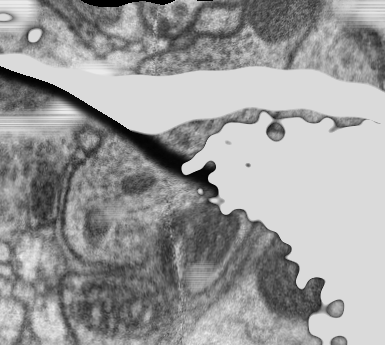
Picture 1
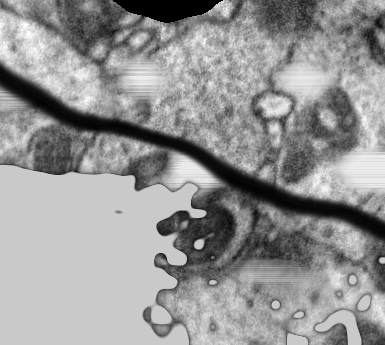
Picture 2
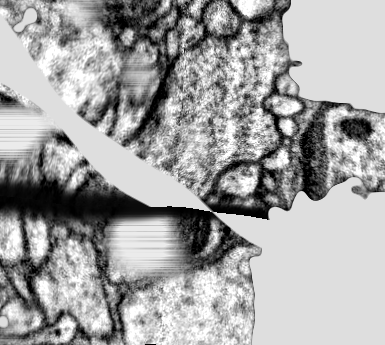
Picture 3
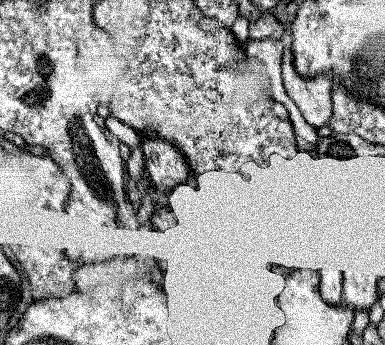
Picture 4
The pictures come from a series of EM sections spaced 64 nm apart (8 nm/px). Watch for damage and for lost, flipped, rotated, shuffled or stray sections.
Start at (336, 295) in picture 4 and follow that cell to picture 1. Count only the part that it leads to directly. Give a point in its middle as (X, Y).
(44, 319)

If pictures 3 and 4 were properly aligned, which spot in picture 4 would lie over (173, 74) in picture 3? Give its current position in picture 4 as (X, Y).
(230, 42)

